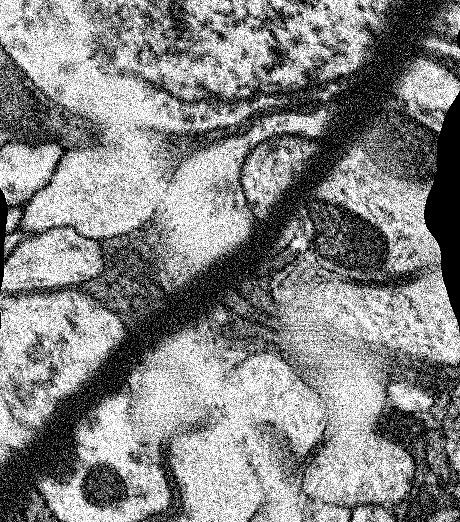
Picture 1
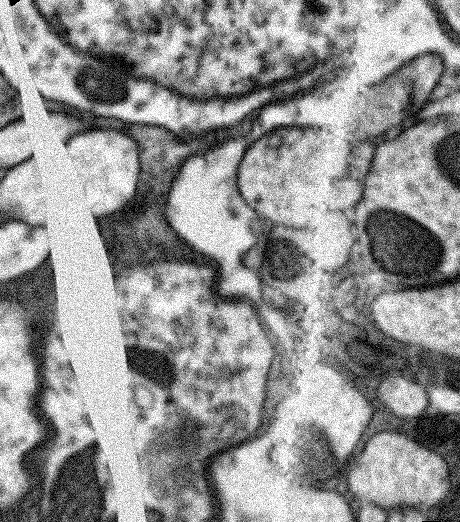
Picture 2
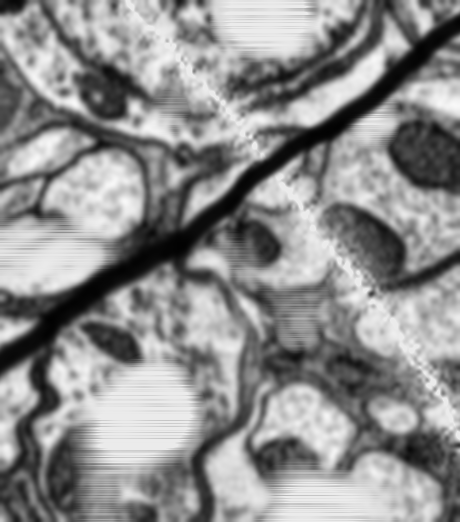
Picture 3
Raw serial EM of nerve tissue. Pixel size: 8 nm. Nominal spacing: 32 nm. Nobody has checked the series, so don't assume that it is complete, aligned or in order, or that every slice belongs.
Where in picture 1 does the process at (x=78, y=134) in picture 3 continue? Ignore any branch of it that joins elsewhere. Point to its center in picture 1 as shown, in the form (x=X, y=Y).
(x=10, y=178)

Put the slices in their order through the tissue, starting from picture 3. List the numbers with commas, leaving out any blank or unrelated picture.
3, 2, 1

